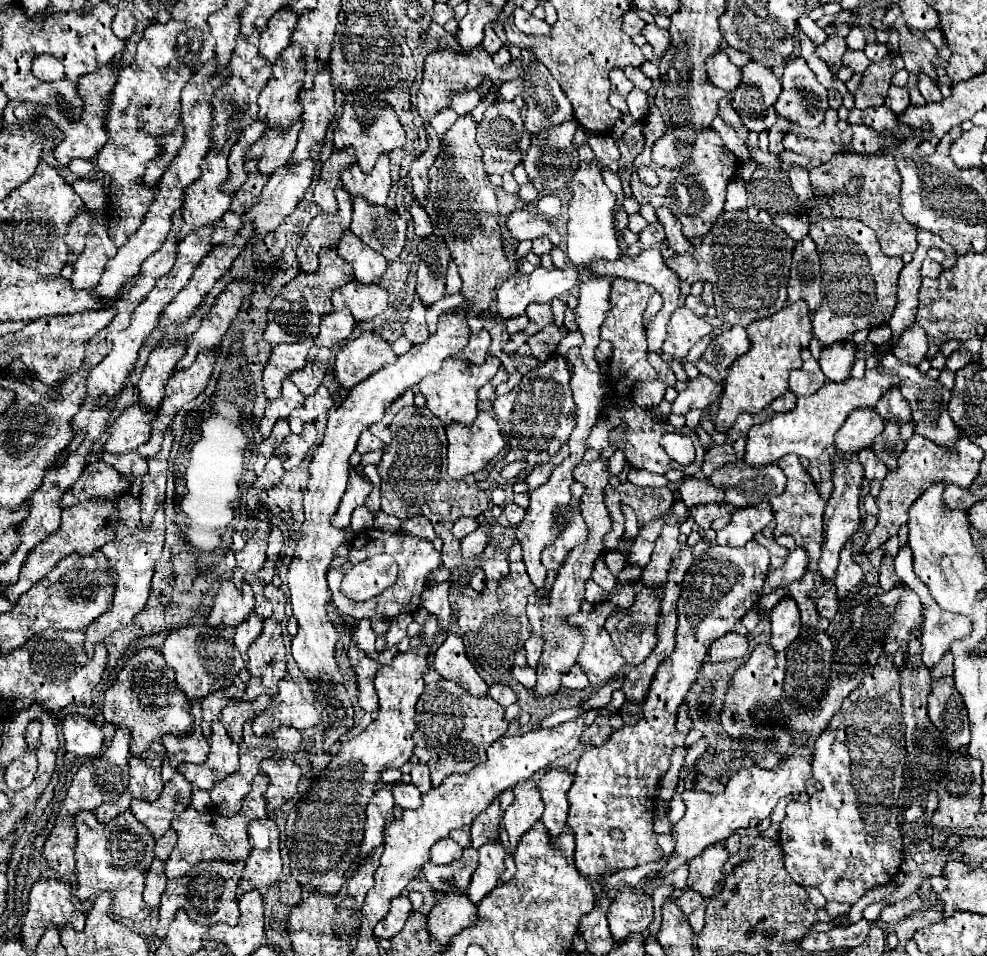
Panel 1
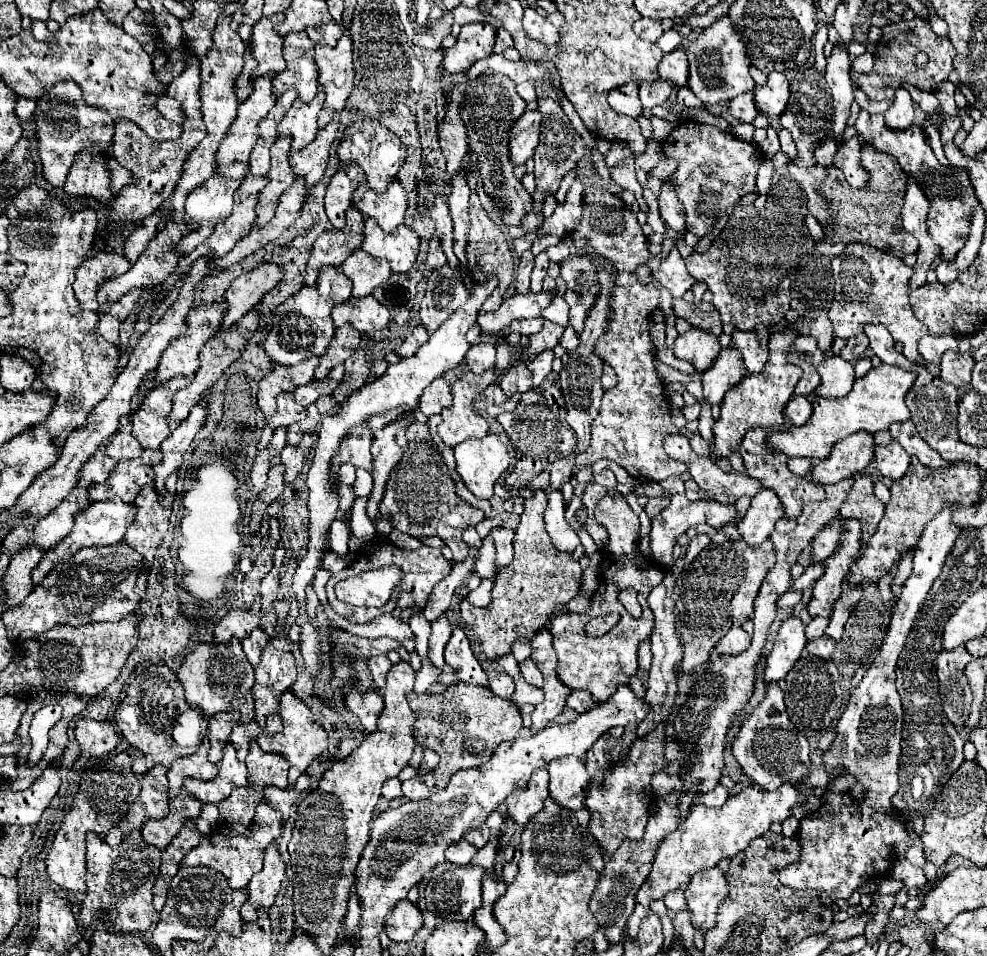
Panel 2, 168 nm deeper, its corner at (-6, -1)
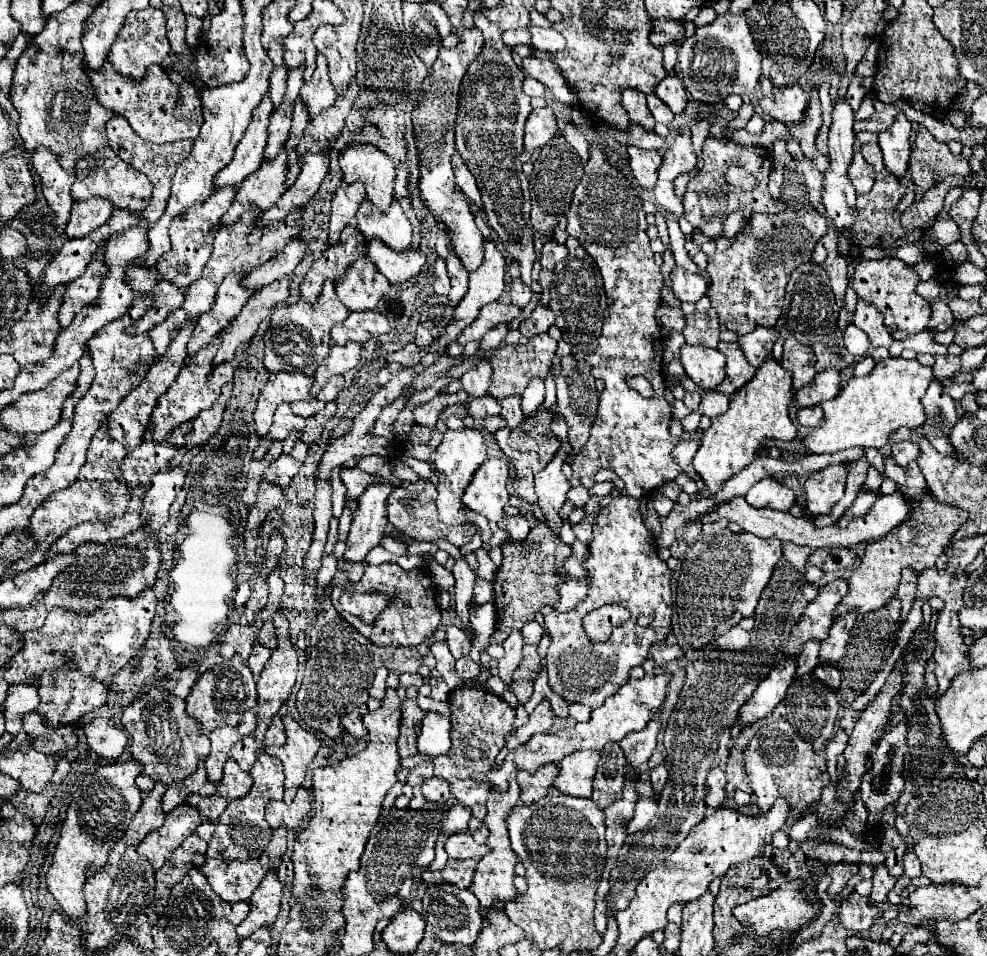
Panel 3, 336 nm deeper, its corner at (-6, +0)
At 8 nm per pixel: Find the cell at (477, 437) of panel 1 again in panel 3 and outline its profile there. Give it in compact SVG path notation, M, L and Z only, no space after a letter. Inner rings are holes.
M488 458L472 476L462 502L492 522L500 522L510 494L506 492L508 464L502 458Z

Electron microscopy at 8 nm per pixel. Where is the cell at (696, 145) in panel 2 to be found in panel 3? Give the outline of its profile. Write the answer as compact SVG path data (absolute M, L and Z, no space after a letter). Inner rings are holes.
M708 136L704 142L704 148L702 148L702 158L706 160L704 168L694 178L690 178L688 188L684 192L684 212L686 212L686 220L704 236L718 238L722 232L722 220L732 210L750 208L752 212L764 212L764 214L776 214L776 212L784 210L782 202L772 198L772 194L766 188L768 174L772 168L770 152L766 148L762 148L762 146L740 146L728 138ZM730 166L746 168L756 178L756 190L754 192L742 192L736 186L728 184L724 174L728 172Z

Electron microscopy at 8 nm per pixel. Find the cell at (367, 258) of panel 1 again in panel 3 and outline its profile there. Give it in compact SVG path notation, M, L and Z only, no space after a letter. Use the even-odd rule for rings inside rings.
M362 256L350 268L346 268L344 276L336 280L336 294L348 306L348 310L372 310L378 300L386 294L390 282L386 276L378 272L370 258Z

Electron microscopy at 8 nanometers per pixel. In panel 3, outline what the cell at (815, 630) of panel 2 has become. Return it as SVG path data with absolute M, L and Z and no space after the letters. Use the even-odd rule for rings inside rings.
M808 640L798 656L798 670L796 670L796 678L810 674L816 664L818 664L818 650L820 650L820 642L818 640Z

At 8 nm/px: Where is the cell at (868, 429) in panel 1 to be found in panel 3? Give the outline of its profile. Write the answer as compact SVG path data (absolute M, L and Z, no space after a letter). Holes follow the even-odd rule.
M848 462L828 466L808 476L804 484L804 508L808 514L828 514L830 508L842 498L846 486Z

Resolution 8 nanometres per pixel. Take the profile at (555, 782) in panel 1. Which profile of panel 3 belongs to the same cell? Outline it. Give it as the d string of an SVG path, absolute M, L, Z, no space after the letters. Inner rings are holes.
M580 750L564 756L558 762L560 772L554 780L554 788L560 790L562 794L590 798L598 760L600 760L600 751L594 750Z

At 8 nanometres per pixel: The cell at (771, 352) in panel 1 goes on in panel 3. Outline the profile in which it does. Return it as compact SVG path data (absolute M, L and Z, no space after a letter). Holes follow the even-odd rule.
M770 356L764 366L756 370L754 378L746 382L740 390L736 390L734 396L730 396L728 410L714 416L712 426L704 430L702 444L692 462L694 470L706 482L702 494L714 494L716 490L720 490L724 480L748 466L756 458L756 450L762 446L764 440L794 440L796 426L788 416L788 404L792 402L792 398L792 376L788 374L788 370L782 370L776 358Z

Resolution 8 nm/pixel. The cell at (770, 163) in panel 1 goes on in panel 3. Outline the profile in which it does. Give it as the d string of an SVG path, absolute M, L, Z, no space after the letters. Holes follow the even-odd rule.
M876 142L864 144L862 146L862 156L866 158L866 162L874 168L876 172L876 184L874 188L864 194L858 196L856 200L856 210L858 210L858 218L854 222L854 226L848 230L850 234L850 242L854 242L856 246L878 246L878 248L892 248L894 242L898 242L900 238L906 236L906 228L900 222L902 212L914 202L914 190L904 188L902 180L896 178L890 170L886 170L884 162L882 162L882 152L880 146Z

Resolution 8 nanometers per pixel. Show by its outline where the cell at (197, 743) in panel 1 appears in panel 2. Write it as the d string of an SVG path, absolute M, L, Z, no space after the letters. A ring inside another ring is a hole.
M204 739L194 755L182 757L182 759L178 759L178 761L170 767L170 771L168 771L168 781L170 781L170 793L172 793L172 795L182 789L182 783L184 783L184 779L188 779L188 777L200 779L200 781L216 779L218 769L206 759L208 747L210 747L210 743L208 743L208 739Z

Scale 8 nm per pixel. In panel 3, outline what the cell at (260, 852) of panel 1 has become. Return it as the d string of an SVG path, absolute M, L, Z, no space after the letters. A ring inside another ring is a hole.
M268 870L264 880L258 884L250 898L250 914L238 926L238 936L244 938L262 926L270 926L276 922L282 900L282 886L276 876L276 870Z

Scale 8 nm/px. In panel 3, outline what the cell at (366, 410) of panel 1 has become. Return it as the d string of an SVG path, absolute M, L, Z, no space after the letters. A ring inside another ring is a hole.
M484 242L484 250L486 250L484 262L482 262L482 266L480 266L478 270L470 272L470 288L468 288L466 296L460 300L460 304L456 306L452 322L448 322L448 326L444 328L444 332L442 332L436 340L432 340L432 344L430 344L430 350L436 352L436 354L442 354L442 352L446 354L450 342L456 342L458 334L460 334L470 322L476 320L480 308L482 308L484 304L490 304L490 302L494 302L494 300L498 300L500 294L502 294L502 290L504 290L504 268L506 268L504 256L498 252L498 248L496 248L494 242Z

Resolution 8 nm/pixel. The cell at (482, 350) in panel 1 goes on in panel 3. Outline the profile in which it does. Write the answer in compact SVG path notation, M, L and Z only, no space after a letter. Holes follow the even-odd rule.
M486 356L478 358L474 368L468 370L460 382L462 382L462 388L472 394L472 396L484 396L488 392L488 384L490 384L490 374L492 374L492 366L490 366L490 360Z

